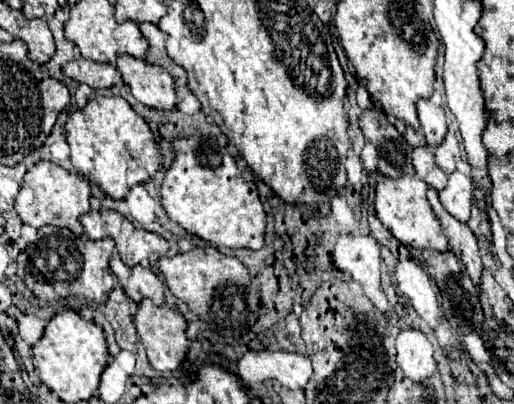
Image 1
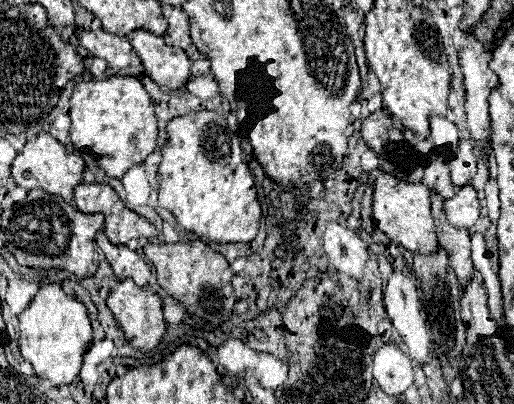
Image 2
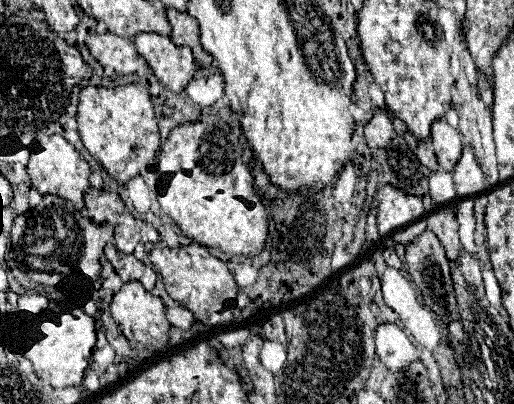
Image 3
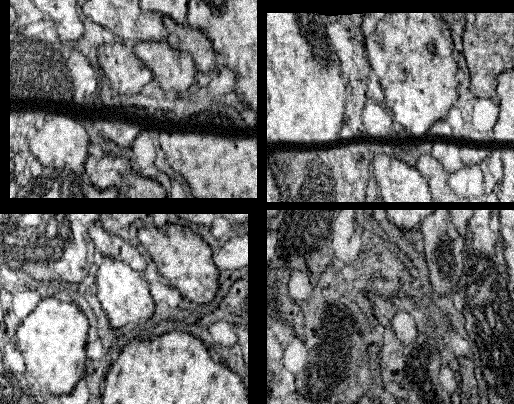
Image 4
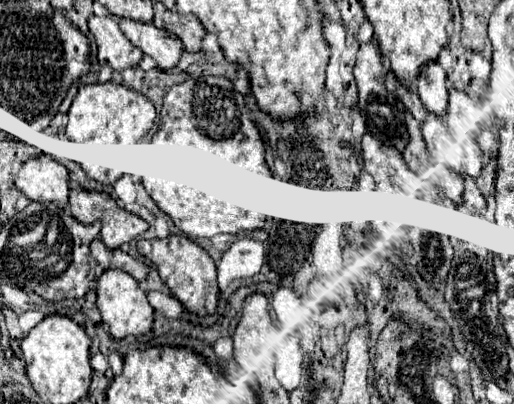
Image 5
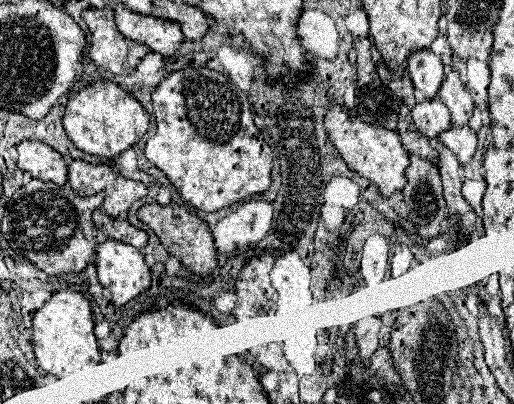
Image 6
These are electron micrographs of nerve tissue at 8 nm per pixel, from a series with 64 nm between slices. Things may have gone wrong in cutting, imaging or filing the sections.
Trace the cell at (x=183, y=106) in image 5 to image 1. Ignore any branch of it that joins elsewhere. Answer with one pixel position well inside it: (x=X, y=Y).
(x=204, y=193)

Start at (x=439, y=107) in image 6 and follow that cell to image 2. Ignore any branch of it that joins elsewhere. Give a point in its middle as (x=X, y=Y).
(x=437, y=178)

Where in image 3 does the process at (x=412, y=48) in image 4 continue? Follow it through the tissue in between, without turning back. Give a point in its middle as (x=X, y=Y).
(x=404, y=48)

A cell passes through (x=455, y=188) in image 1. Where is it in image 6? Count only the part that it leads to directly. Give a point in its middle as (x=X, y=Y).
(x=460, y=140)

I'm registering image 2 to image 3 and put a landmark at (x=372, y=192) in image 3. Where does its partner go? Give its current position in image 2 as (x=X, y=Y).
(x=364, y=172)

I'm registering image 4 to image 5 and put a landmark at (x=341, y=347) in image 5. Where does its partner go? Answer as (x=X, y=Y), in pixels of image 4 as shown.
(x=350, y=333)

